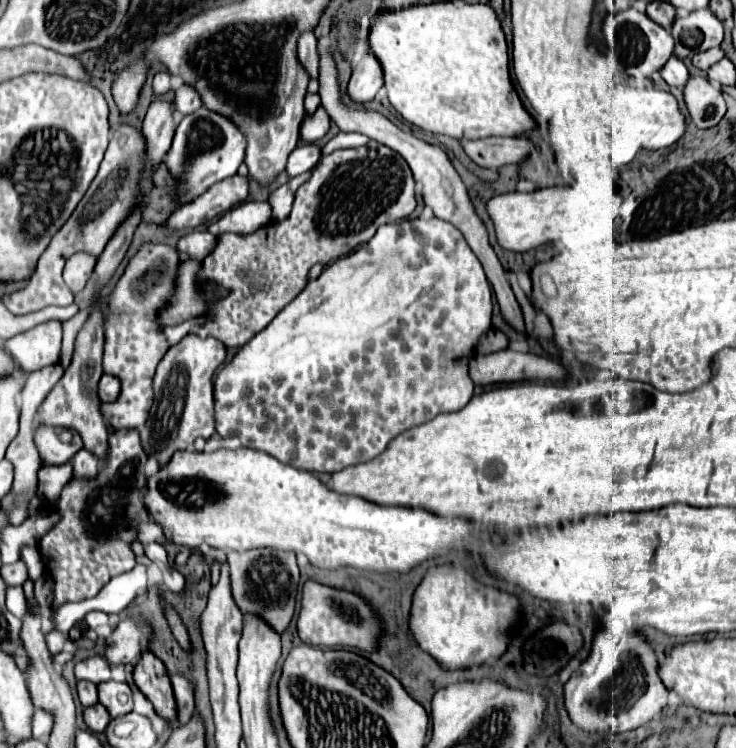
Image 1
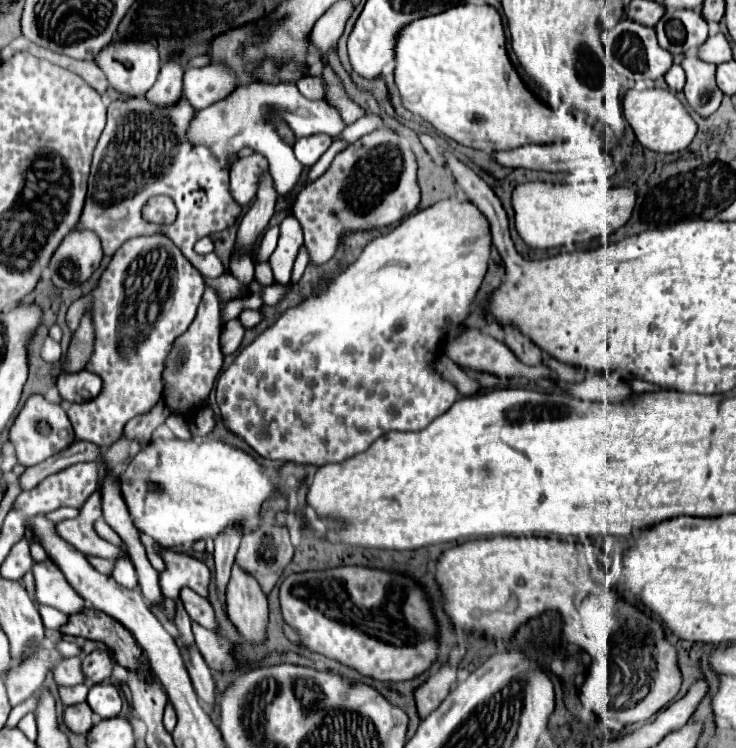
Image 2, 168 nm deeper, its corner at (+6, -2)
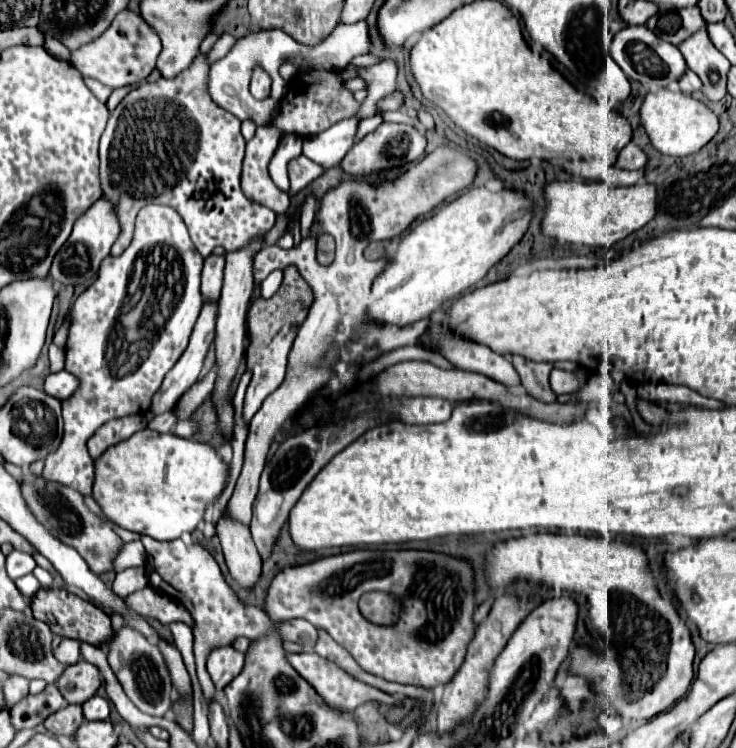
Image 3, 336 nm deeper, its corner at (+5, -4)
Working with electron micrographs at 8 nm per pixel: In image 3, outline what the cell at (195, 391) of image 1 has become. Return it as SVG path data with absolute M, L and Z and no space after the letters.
M211 254L205 260L203 266L203 280L201 280L201 294L205 302L217 302L221 296L221 286L223 286L223 266L225 258Z

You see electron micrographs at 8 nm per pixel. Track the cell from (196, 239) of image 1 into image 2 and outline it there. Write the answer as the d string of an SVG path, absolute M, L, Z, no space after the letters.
M144 96L118 98L108 106L108 122L94 150L88 196L78 222L78 228L90 228L100 236L106 256L112 256L134 236L156 232L156 226L150 228L142 220L142 206L150 196L166 194L178 208L178 218L166 228L166 234L204 276L216 278L224 272L218 256L200 256L194 252L194 244L208 234L236 224L242 206L232 200L229 172L238 156L222 165L210 149L203 151L188 144L188 120L196 112L184 96L172 108L160 108Z

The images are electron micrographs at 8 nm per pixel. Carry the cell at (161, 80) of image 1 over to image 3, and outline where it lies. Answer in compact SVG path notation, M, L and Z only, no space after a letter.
M123 10L111 22L109 30L101 34L101 38L95 38L91 44L81 46L81 50L75 50L71 58L73 66L81 70L83 76L97 78L99 82L111 88L123 88L131 84L143 84L151 74L151 70L155 68L159 52L161 52L161 40L157 32L139 14Z

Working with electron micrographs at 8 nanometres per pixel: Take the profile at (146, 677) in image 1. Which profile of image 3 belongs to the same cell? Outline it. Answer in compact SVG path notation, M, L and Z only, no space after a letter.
M41 588L35 598L33 598L33 616L37 620L43 620L49 624L53 634L59 634L63 638L75 638L81 642L89 642L93 646L103 646L113 638L113 626L111 626L111 618L93 602L79 598L77 594L69 594L65 588L51 588L45 590Z

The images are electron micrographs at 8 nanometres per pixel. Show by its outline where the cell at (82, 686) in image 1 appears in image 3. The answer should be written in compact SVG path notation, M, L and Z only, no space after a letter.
M47 686L41 694L37 694L37 696L29 694L19 704L15 704L11 708L13 726L15 726L15 730L35 728L47 716L55 714L57 710L61 710L65 706L67 706L67 700L59 692L59 688L57 686Z

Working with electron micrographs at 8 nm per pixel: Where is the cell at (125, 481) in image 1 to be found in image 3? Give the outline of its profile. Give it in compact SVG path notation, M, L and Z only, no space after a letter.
M203 306L187 350L183 352L179 362L167 372L161 388L151 400L149 412L153 416L169 412L177 404L177 400L185 394L185 390L189 390L197 382L203 366L203 358L215 336L215 320L217 320L215 314L217 314L217 306Z

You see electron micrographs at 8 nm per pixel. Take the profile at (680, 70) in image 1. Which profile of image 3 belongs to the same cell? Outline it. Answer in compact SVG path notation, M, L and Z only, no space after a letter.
M687 70L687 72L681 76L681 80L679 80L679 88L681 88L681 92L685 92L685 94L697 92L697 90L701 88L701 80L697 78L697 74L693 74L691 70Z

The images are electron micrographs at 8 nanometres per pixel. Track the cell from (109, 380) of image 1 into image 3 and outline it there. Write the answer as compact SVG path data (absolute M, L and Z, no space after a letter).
M61 370L57 374L49 374L45 378L45 386L43 386L43 390L47 394L51 394L53 398L57 398L57 400L71 398L77 388L79 388L79 380L73 374L65 372L65 370Z

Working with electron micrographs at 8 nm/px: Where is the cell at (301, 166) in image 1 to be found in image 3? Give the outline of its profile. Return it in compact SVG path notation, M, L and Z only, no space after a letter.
M347 118L347 120L333 124L325 132L305 136L303 154L309 160L323 166L325 170L329 170L329 168L337 166L339 160L345 156L345 152L349 152L349 148L353 146L355 130L357 130L357 120Z

